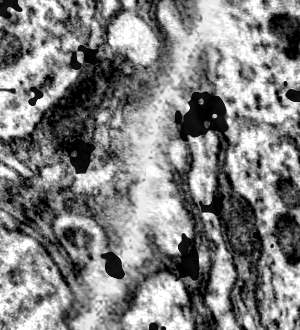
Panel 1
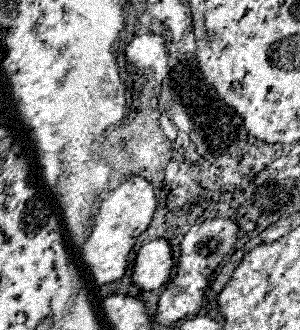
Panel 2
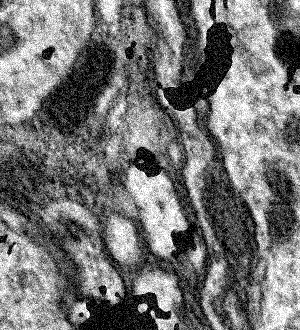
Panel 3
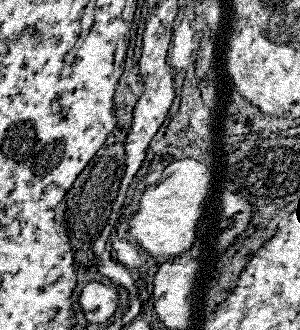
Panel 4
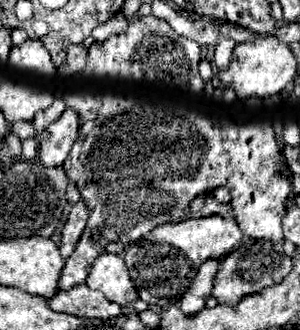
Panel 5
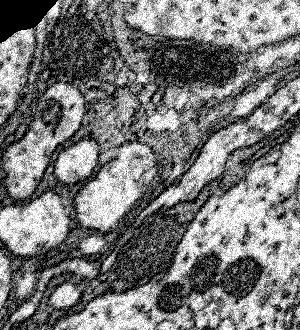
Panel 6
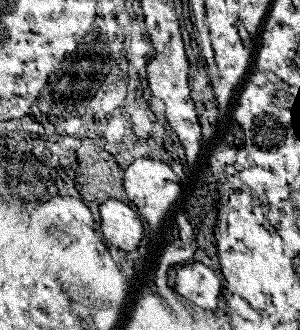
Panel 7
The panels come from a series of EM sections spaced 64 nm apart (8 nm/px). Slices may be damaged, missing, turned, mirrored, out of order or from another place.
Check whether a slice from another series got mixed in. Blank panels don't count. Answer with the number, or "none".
5

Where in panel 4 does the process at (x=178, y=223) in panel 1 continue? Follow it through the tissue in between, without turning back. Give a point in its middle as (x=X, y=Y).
(x=166, y=231)

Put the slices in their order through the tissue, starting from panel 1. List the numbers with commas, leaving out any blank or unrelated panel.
1, 2, 3, 6, 4, 7

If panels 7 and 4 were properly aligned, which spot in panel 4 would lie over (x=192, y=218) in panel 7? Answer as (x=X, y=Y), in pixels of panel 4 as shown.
(x=93, y=233)

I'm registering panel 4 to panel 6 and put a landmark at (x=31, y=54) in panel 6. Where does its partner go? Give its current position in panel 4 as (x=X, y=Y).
(x=287, y=218)

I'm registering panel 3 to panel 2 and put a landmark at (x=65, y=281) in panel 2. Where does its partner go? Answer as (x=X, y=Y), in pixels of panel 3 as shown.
(x=257, y=300)

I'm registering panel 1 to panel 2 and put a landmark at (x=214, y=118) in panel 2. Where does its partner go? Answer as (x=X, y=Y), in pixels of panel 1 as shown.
(x=70, y=110)

